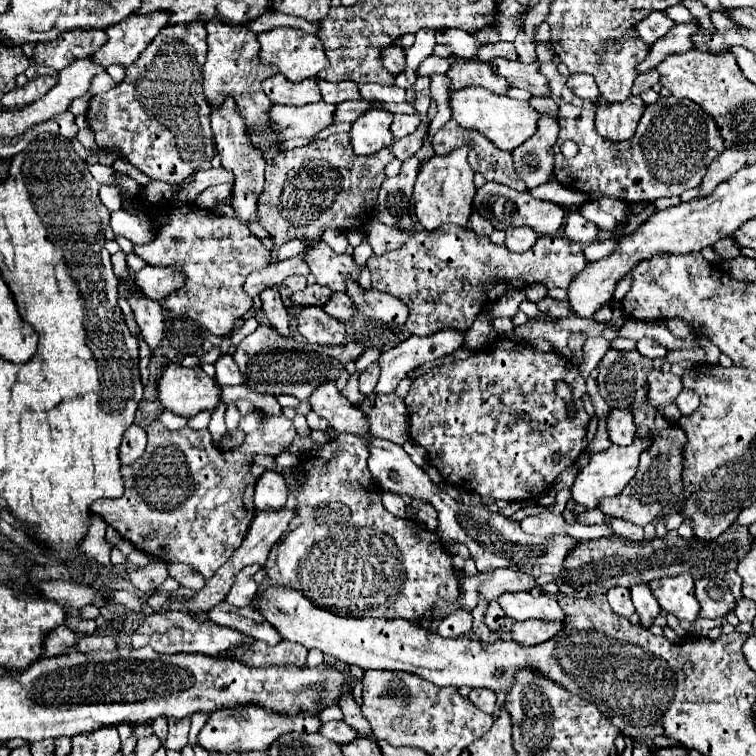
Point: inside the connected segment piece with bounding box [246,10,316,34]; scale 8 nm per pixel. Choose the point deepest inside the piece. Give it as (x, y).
(271, 19)

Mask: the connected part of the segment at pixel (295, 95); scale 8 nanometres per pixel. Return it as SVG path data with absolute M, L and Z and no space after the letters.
M276 74L262 82L262 90L274 104L304 106L320 102L320 90L316 86L316 78L290 82L288 78L284 78L284 74Z

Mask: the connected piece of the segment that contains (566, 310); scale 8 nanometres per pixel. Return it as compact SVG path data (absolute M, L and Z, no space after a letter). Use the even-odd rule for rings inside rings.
M544 298L538 302L538 308L540 312L544 314L568 314L572 316L572 308L570 308L570 302L568 300L554 300L554 298Z

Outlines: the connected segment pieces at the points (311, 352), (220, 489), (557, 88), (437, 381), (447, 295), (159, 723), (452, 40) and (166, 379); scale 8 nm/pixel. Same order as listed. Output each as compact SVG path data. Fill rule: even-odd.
M260 324L250 336L246 336L238 344L232 358L238 364L246 380L244 386L248 390L258 394L270 394L270 396L290 394L296 396L298 400L308 400L318 386L326 382L336 382L338 376L346 370L346 364L356 362L372 342L374 338L370 334L362 334L360 338L352 338L346 344L338 344L338 346L314 344L306 340L298 342L292 336L278 334L276 328L270 324Z
M256 414L242 416L240 430L246 432L246 440L240 448L224 452L210 446L210 432L208 430L168 430L158 420L146 426L148 432L148 446L142 458L130 466L122 466L124 478L124 494L120 498L100 498L96 500L90 510L102 516L116 532L120 532L126 540L136 544L140 550L150 552L154 558L164 562L184 562L190 564L196 572L200 572L206 580L216 574L216 570L232 556L232 552L240 546L248 526L250 514L254 516L254 482L256 478L250 474L250 464L254 454L268 454L276 456L284 452L288 442L296 436L292 420L286 416L268 416L262 424Z
M554 62L540 64L540 72L548 78L552 100L558 106L560 136L554 146L554 178L566 188L580 190L586 194L602 192L604 196L614 196L628 202L654 202L658 198L680 196L684 190L696 188L702 182L710 162L726 148L712 116L706 114L696 102L688 102L688 98L678 100L672 94L668 98L660 96L654 104L646 106L634 138L624 142L612 142L608 138L602 138L595 128L596 106L590 100L572 94L572 90L566 86L566 78L556 70ZM564 140L574 140L578 144L578 154L574 158L564 158L564 154L560 152Z
M498 338L488 350L474 352L464 360L440 364L412 380L406 396L406 406L410 412L410 438L428 452L428 462L438 468L444 482L506 502L526 498L534 500L556 480L562 470L572 466L588 446L588 414L582 406L584 392L584 378L568 358L556 352L540 352L524 340ZM556 380L564 380L572 386L572 414L568 412L568 404L554 392ZM554 452L562 454L560 464L552 462Z
M444 224L432 232L422 230L400 250L388 252L380 258L372 256L366 264L372 272L372 288L390 292L392 296L400 298L408 306L410 314L404 324L406 330L414 336L428 336L428 334L434 334L444 328L456 328L460 332L468 330L472 326L472 322L476 320L476 316L486 306L496 302L504 292L516 288L518 284L520 284L520 288L526 288L532 282L540 282L546 288L556 288L556 286L566 288L566 286L570 286L572 278L576 278L576 274L580 274L580 270L584 270L586 260L582 254L582 246L576 242L568 242L566 238L540 236L528 252L518 254L518 252L510 252L506 246L492 244L488 236L478 236L470 228L462 228L456 224Z
M158 717L155 721L152 723L152 728L154 730L154 734L160 738L161 746L164 744L166 740L166 736L168 733L168 721L165 717Z
M454 28L436 32L436 44L444 44L444 46L452 48L454 54L466 56L466 58L472 58L476 54L476 50L480 48L480 42L474 40L468 32L454 30Z
M164 364L158 368L156 390L166 410L186 418L202 410L212 410L220 402L218 384L202 368Z

